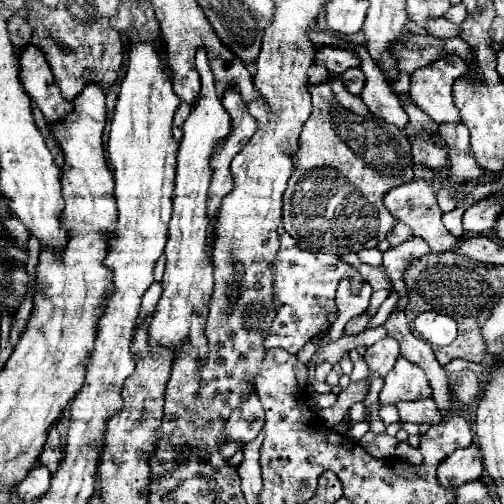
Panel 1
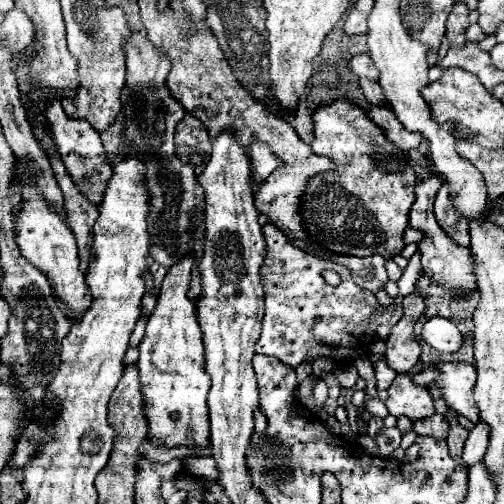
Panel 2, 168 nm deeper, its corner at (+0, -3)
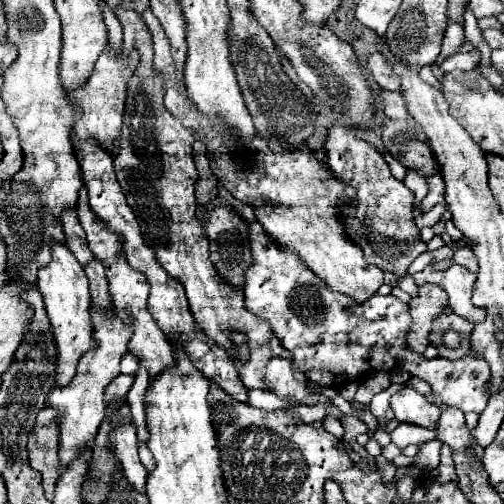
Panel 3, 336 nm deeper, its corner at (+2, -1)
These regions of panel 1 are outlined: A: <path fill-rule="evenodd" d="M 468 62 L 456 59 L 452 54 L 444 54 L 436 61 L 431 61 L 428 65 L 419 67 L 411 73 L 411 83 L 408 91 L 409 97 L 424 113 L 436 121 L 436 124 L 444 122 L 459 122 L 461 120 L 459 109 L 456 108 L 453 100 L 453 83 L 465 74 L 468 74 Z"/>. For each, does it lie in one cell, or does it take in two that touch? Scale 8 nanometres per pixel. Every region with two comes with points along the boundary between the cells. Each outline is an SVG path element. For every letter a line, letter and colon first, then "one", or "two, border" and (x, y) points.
A: one

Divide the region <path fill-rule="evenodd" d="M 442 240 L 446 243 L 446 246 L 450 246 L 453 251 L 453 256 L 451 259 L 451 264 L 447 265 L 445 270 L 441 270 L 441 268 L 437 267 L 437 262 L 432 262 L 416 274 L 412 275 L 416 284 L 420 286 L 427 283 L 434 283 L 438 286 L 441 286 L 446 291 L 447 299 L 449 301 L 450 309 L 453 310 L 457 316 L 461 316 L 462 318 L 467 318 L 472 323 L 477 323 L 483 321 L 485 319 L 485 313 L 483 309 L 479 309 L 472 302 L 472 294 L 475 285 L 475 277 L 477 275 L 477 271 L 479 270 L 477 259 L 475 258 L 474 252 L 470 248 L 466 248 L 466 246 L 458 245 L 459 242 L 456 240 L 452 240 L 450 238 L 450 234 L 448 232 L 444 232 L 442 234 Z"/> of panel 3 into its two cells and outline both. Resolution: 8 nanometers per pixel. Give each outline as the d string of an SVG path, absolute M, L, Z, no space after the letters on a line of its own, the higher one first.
M444 232L442 234L442 240L446 243L446 246L450 246L453 251L453 256L451 261L461 264L461 266L466 267L469 272L477 275L477 271L479 270L477 259L475 258L474 252L470 248L466 248L466 246L458 245L459 242L456 240L452 240L450 238L450 234L448 232Z
M451 261L445 270L437 267L437 262L432 262L416 274L412 275L416 284L420 286L434 283L446 291L450 309L457 316L467 318L472 323L485 319L483 309L479 309L472 302L472 294L476 275L469 272L466 267Z

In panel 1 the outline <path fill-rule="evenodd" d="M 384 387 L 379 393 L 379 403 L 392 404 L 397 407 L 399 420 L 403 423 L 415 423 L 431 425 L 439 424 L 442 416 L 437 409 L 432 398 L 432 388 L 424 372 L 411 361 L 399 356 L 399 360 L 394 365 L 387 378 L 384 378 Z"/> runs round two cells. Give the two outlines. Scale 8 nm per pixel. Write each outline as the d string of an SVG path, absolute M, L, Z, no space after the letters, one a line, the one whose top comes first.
M399 356L379 393L379 403L392 404L400 401L423 400L432 397L432 388L424 372L411 361Z
M432 397L423 400L400 401L395 403L399 413L399 420L403 423L431 425L439 424L442 416Z

